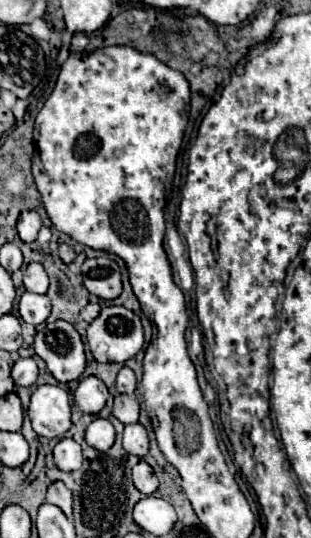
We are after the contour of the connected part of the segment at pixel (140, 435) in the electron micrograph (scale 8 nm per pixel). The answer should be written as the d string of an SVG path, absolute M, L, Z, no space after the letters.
M128 424L122 434L122 444L128 454L134 454L138 458L148 454L148 434L142 424Z

